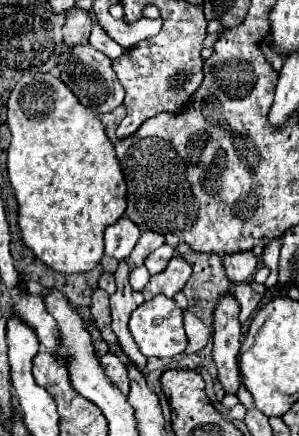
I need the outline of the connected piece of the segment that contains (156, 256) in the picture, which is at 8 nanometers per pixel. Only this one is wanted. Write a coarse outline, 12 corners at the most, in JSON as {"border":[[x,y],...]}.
{"border":[[164,243],[146,257],[152,275],[166,269],[174,247]]}

